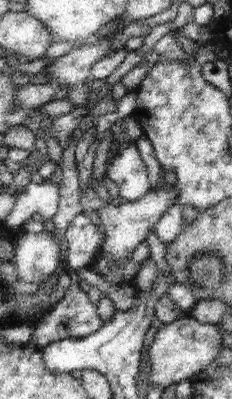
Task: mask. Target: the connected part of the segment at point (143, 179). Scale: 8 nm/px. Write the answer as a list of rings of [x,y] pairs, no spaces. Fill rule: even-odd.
[[[130,115],[124,120],[129,145],[124,147],[108,165],[106,164],[103,177],[108,177],[112,182],[116,182],[119,194],[123,196],[124,200],[134,202],[151,190],[148,170],[136,148],[136,141],[145,132],[141,130],[135,117]]]

